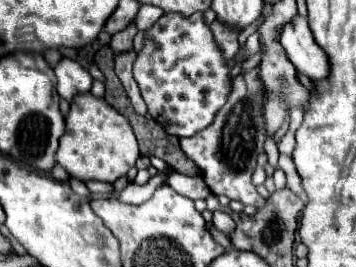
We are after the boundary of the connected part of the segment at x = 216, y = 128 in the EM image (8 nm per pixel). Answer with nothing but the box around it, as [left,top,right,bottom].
[179,70,265,208]

